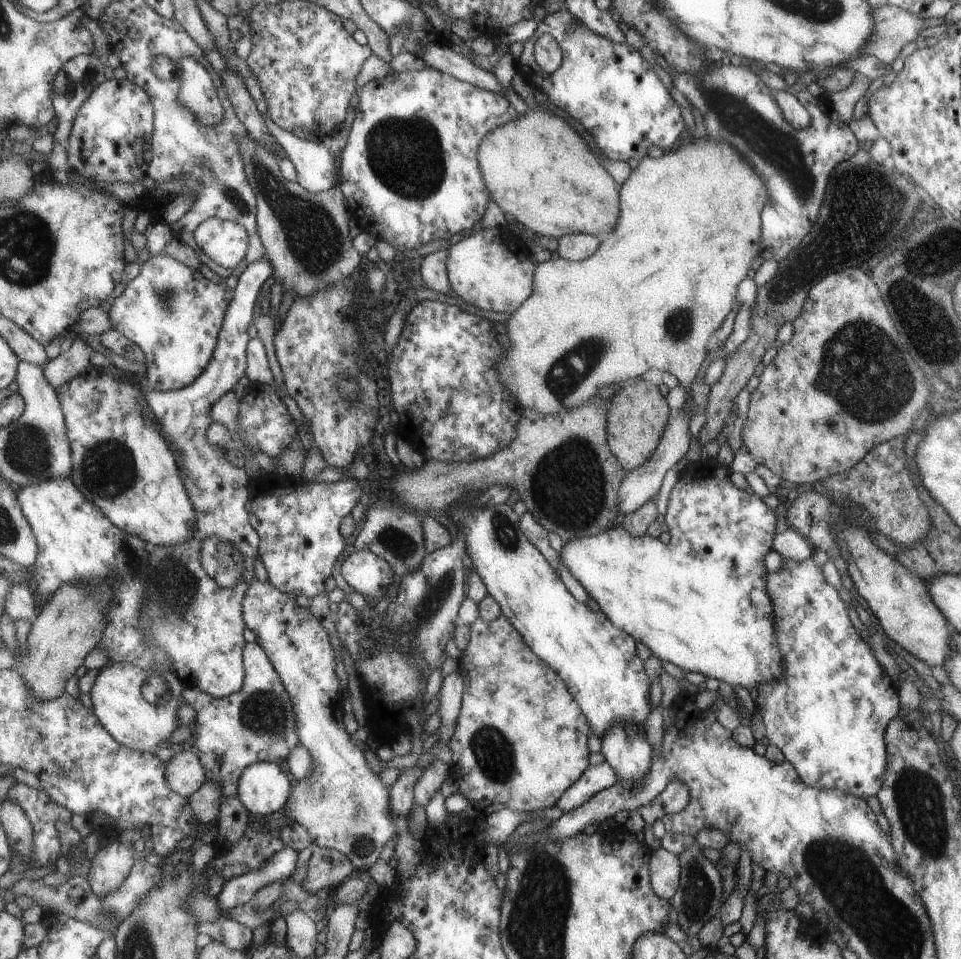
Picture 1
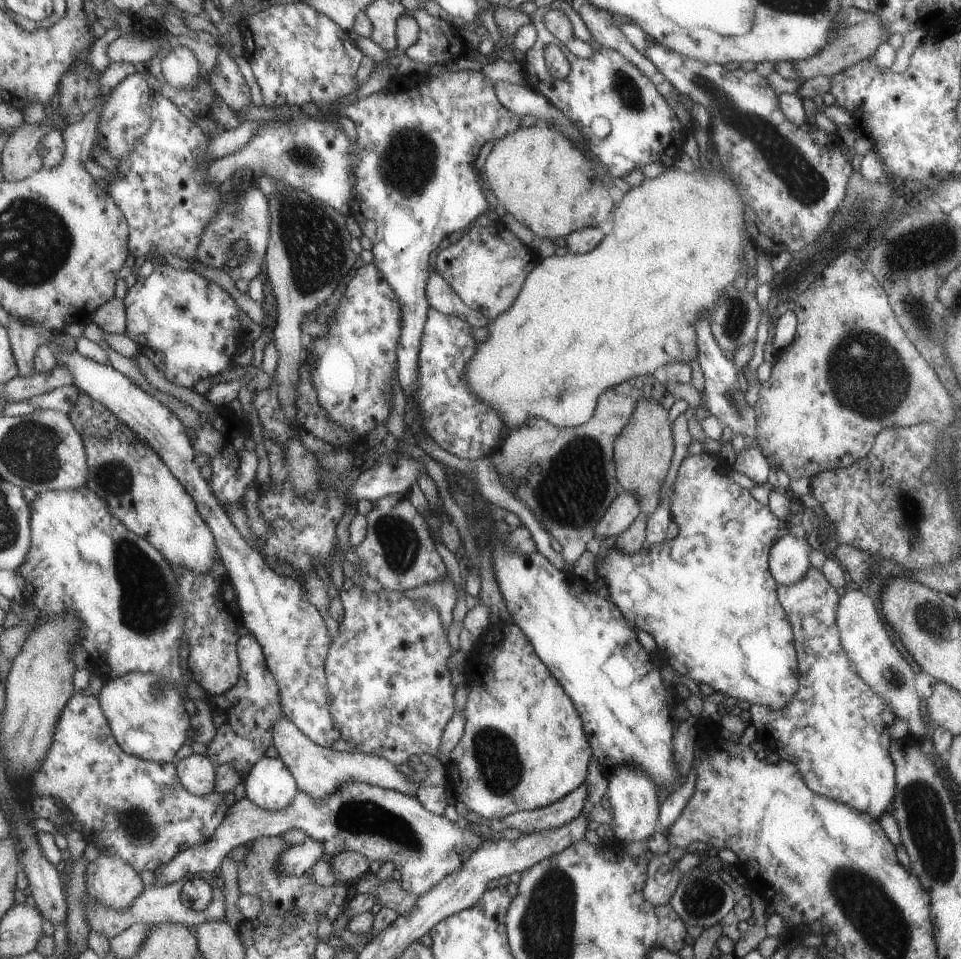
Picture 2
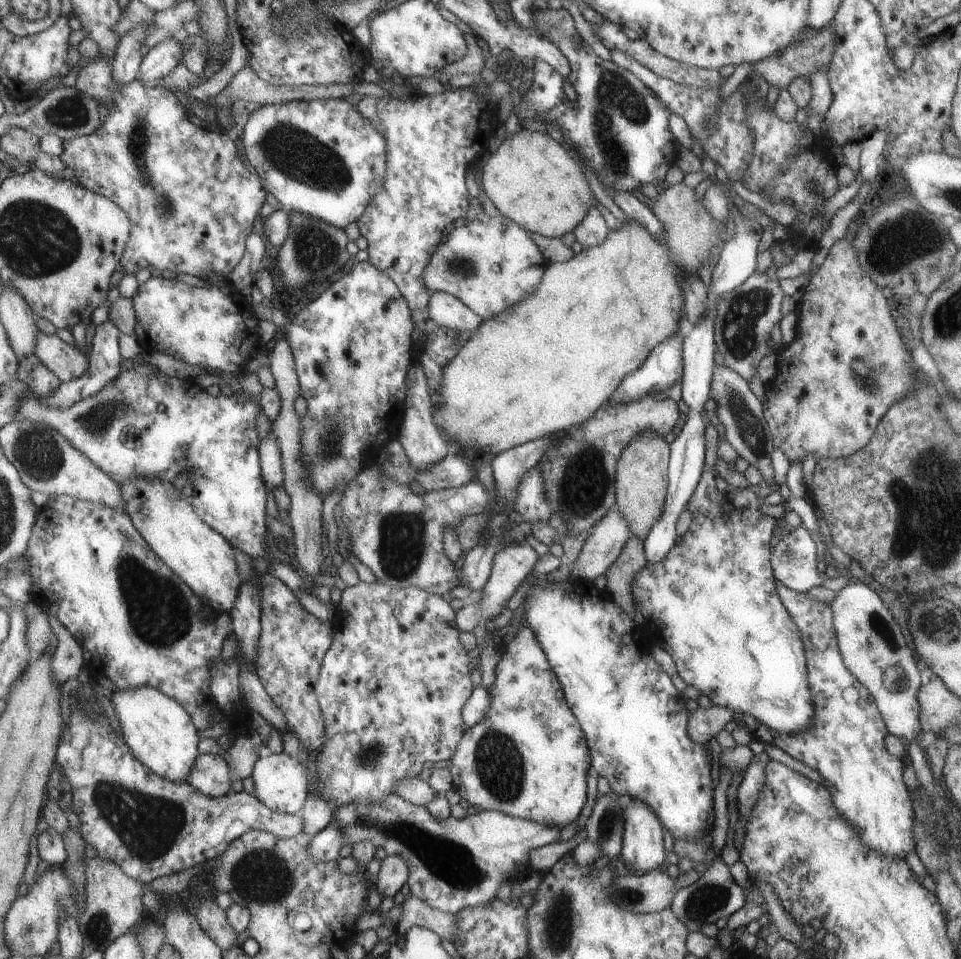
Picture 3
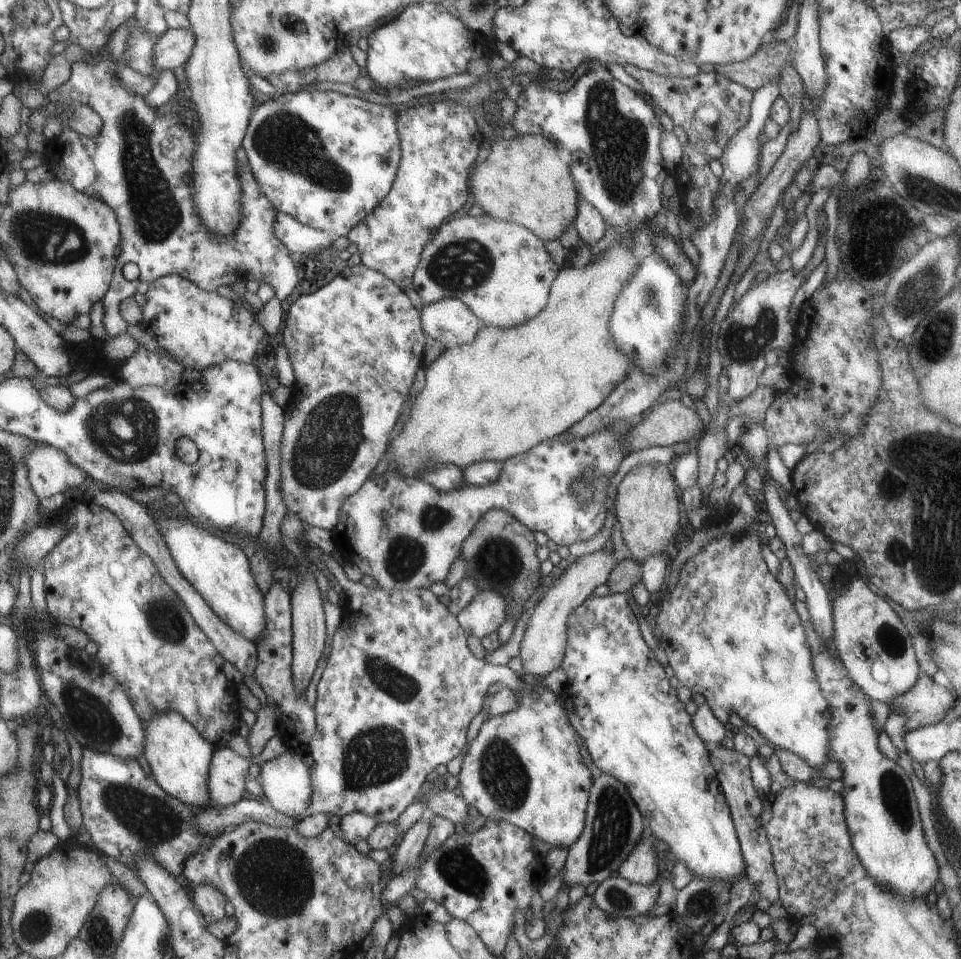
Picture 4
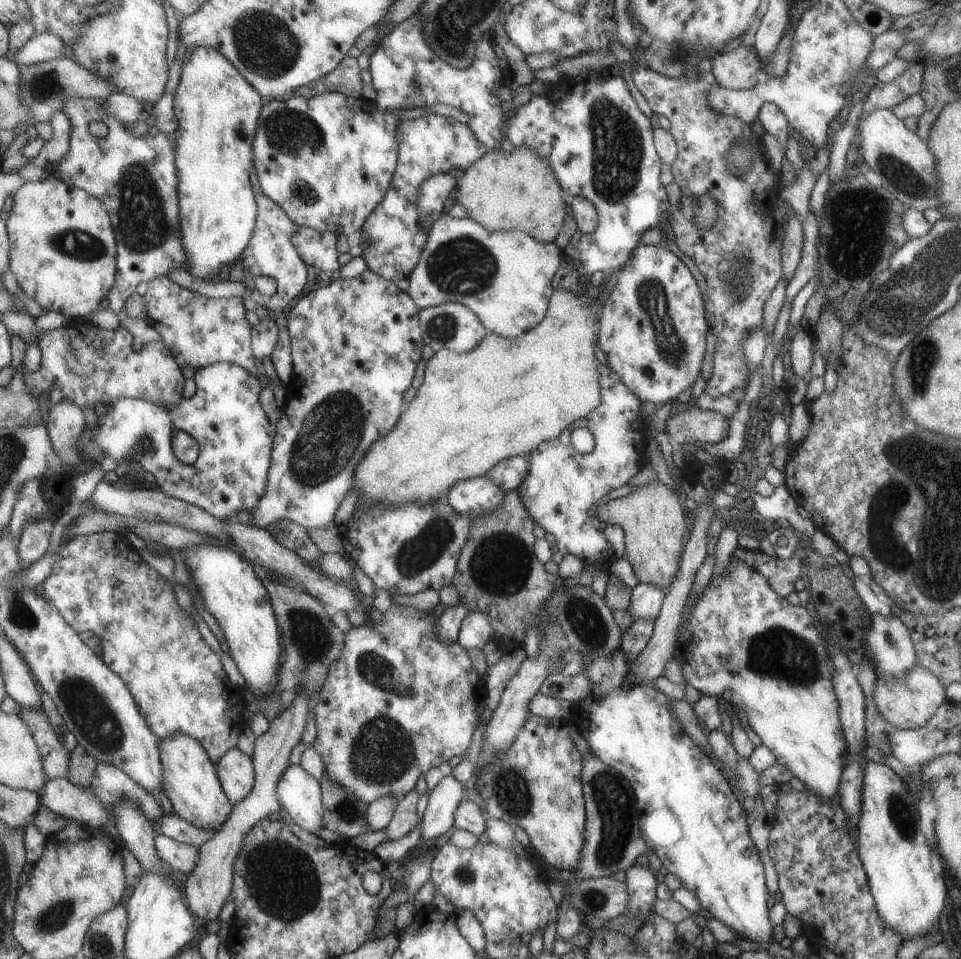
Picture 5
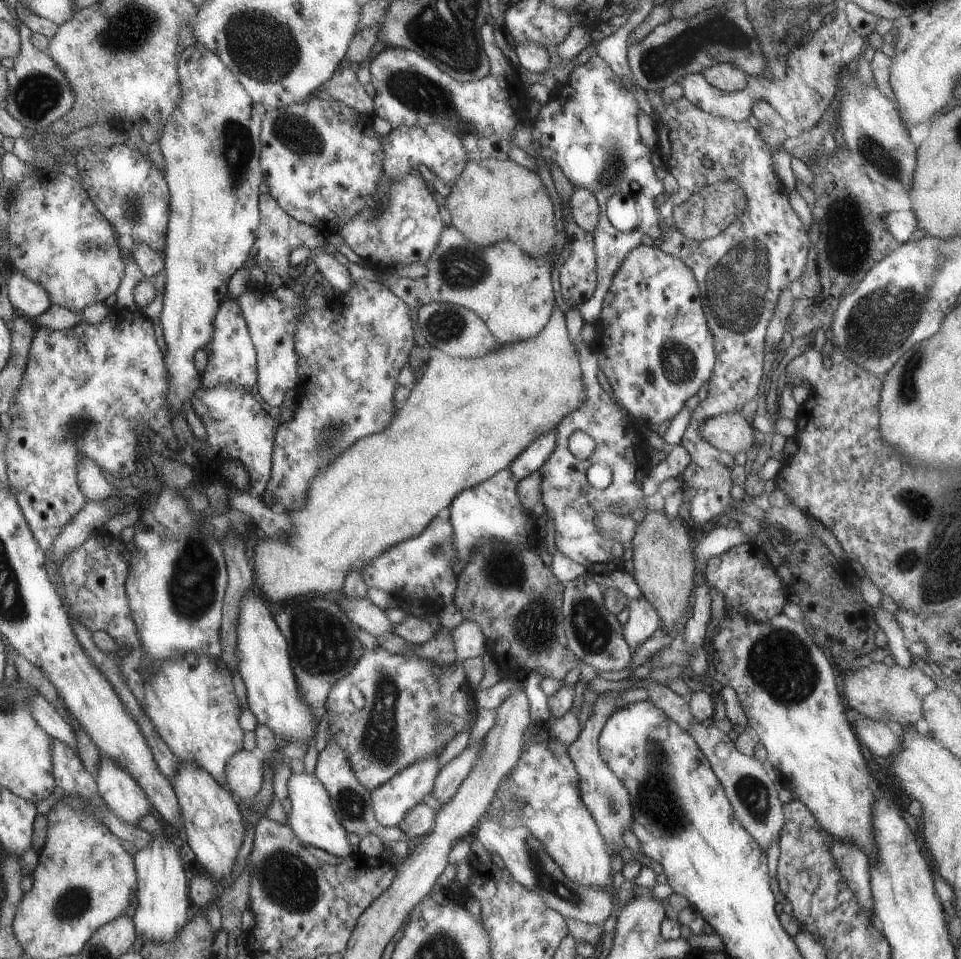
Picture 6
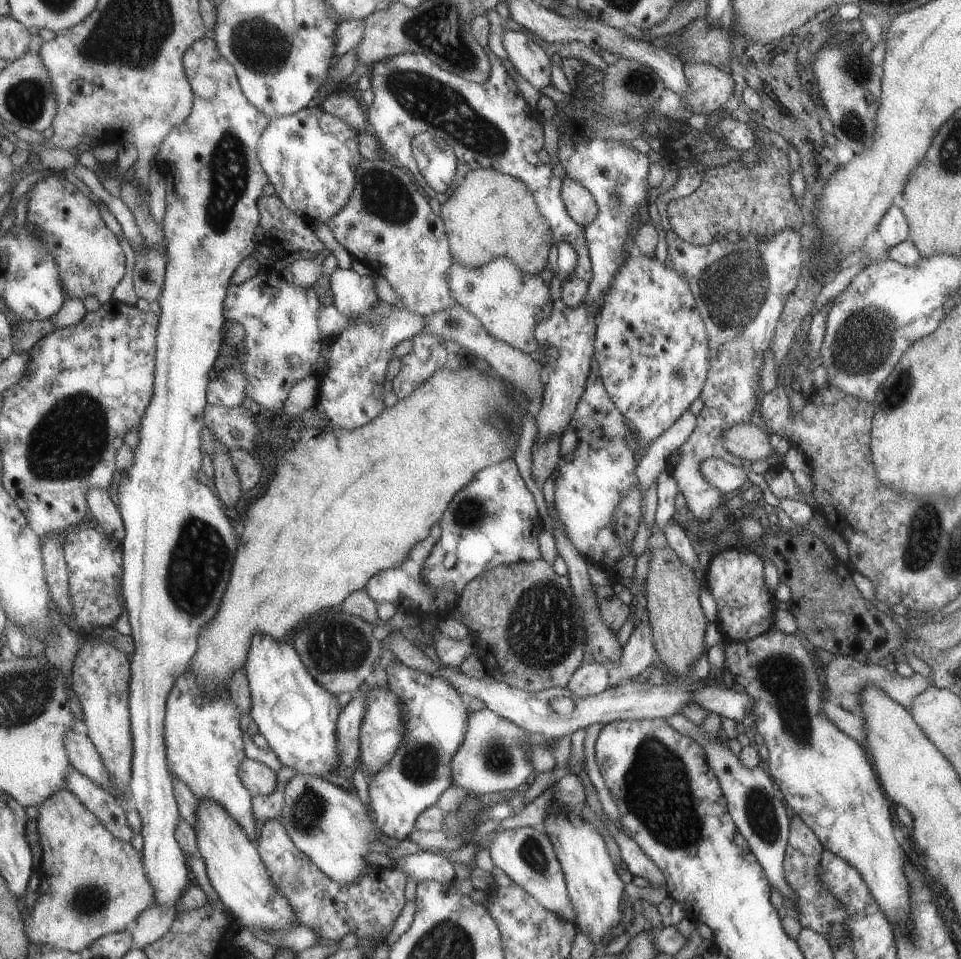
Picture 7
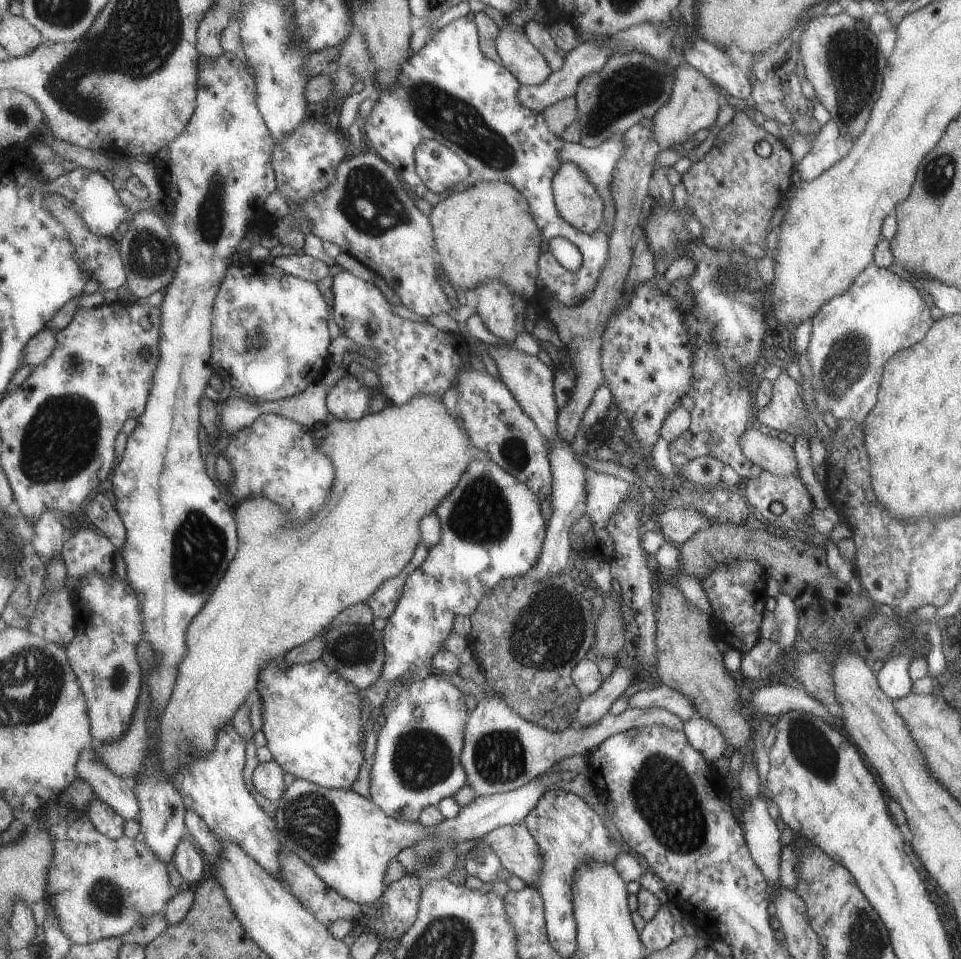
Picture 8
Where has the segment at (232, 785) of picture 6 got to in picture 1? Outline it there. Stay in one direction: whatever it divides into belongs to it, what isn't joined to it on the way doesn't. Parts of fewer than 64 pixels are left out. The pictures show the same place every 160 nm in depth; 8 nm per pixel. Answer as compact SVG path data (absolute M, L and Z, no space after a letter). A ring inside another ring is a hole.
M176 748L167 764L168 785L185 798L194 795L208 782L204 764L197 753Z

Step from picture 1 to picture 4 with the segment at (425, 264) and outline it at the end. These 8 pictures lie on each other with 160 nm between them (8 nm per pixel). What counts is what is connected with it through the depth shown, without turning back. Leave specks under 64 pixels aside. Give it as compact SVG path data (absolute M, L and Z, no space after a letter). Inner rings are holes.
M445 298L423 305L421 325L425 335L438 340L445 349L469 344L483 327L467 306L457 298Z

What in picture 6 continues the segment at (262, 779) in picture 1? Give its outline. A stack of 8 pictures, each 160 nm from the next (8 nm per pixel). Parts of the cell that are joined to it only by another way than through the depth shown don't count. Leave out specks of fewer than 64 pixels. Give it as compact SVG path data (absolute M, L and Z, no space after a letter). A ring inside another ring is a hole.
M307 772L293 774L289 780L289 795L291 811L288 814L288 822L303 846L309 845L333 856L345 856L352 853L353 849L345 836L347 830L340 824L332 808L332 798L314 774L307 774Z

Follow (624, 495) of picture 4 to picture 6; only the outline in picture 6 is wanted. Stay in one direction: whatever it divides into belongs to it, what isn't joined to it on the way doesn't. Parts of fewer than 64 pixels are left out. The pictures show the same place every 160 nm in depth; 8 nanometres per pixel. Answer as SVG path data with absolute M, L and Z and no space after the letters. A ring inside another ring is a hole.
M646 511L643 520L635 528L631 538L633 548L633 576L642 596L653 606L659 616L661 630L675 634L685 632L686 609L691 602L691 586L693 586L693 554L683 523L679 516L669 522L664 512Z

